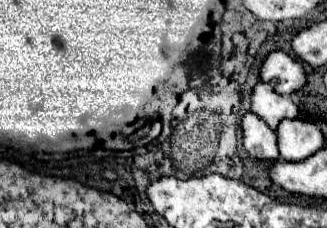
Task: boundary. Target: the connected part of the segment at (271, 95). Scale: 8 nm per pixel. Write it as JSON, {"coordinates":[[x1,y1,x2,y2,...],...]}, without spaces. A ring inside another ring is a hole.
{"coordinates":[[259,82,253,90,253,106,251,112,255,112,261,120,267,122,267,126,271,126,273,130,279,126,281,120,289,118,295,120,299,118,301,110,297,104,293,104,293,100,289,96,279,96,273,92,273,86]]}

